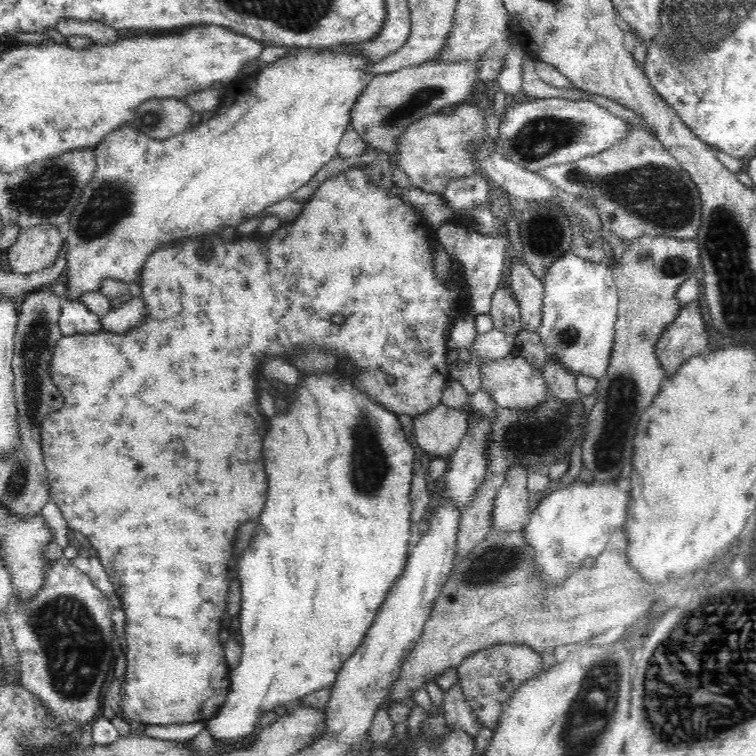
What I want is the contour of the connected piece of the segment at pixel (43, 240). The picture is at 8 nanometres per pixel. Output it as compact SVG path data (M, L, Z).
M54 226L22 229L16 243L5 252L9 270L27 275L48 268L56 260L63 238L63 230Z

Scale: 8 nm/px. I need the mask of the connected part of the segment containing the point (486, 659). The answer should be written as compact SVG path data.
M492 646L466 658L457 667L458 679L462 683L468 703L484 727L496 728L502 714L506 712L513 694L526 682L544 674L541 654L530 646Z

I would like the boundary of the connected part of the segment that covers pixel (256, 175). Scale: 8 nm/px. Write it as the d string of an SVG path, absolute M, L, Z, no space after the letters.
M348 42L348 44L336 44L336 46L294 46L287 47L283 57L268 63L267 67L261 68L257 73L249 77L239 77L228 83L224 88L224 100L214 111L214 116L206 121L196 121L184 132L160 140L150 138L147 134L140 132L130 123L120 126L107 134L96 147L96 178L88 184L84 190L84 196L80 204L76 206L68 224L66 225L66 236L68 236L67 270L65 273L68 283L68 292L65 299L77 301L77 299L88 292L88 290L99 290L104 278L115 278L124 282L139 281L142 274L142 264L146 262L149 254L152 254L158 246L172 244L172 242L186 239L187 237L206 236L209 233L218 233L223 227L238 227L242 221L252 216L261 216L262 210L273 206L282 200L292 199L292 194L308 184L314 176L332 158L337 155L337 148L346 132L347 126L351 124L351 110L356 104L364 89L368 86L370 79L376 75L371 73L371 66L375 62L361 46L366 42Z

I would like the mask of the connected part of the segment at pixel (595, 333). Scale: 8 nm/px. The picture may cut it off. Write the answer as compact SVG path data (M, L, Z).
M568 250L555 258L547 268L543 283L543 323L539 330L539 338L545 344L545 351L557 360L561 360L572 374L586 374L592 378L604 378L612 356L615 326L620 309L620 294L613 273L614 266L606 260L590 262L573 251Z

